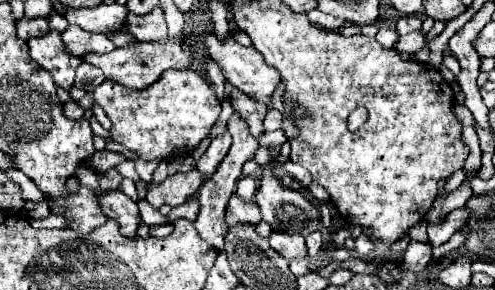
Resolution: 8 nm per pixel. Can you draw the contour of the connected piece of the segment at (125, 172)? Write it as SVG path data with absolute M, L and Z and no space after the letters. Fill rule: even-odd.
M126 159L116 168L122 174L122 176L124 176L124 178L129 178L135 183L141 180L137 172L135 171L134 162L132 160Z

